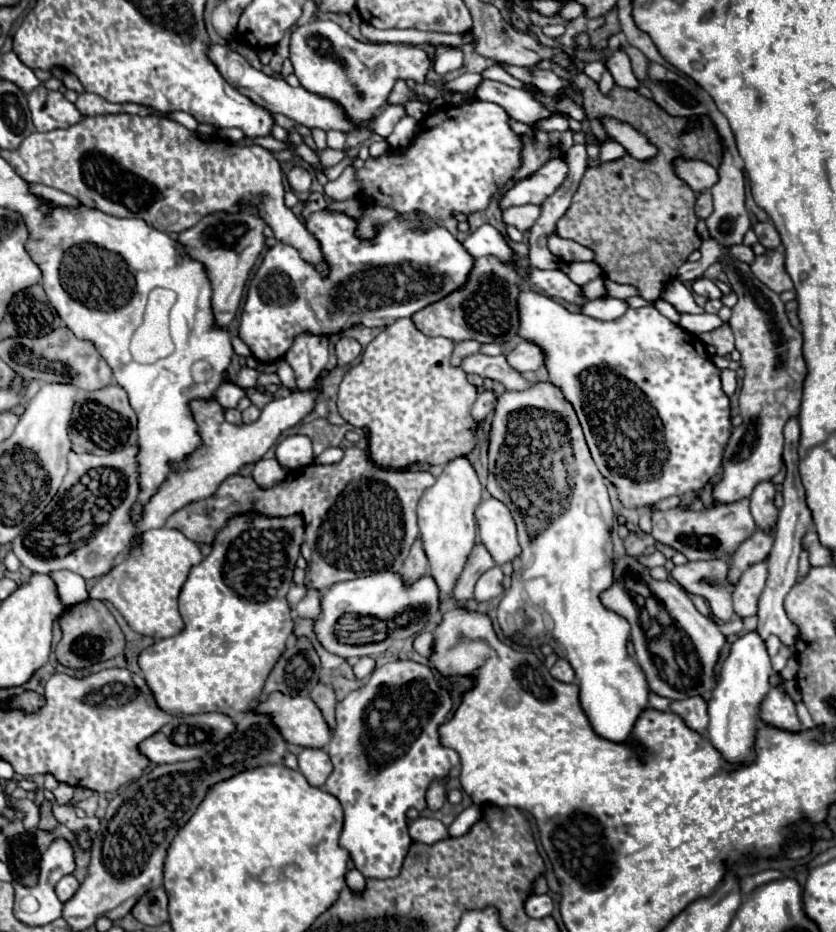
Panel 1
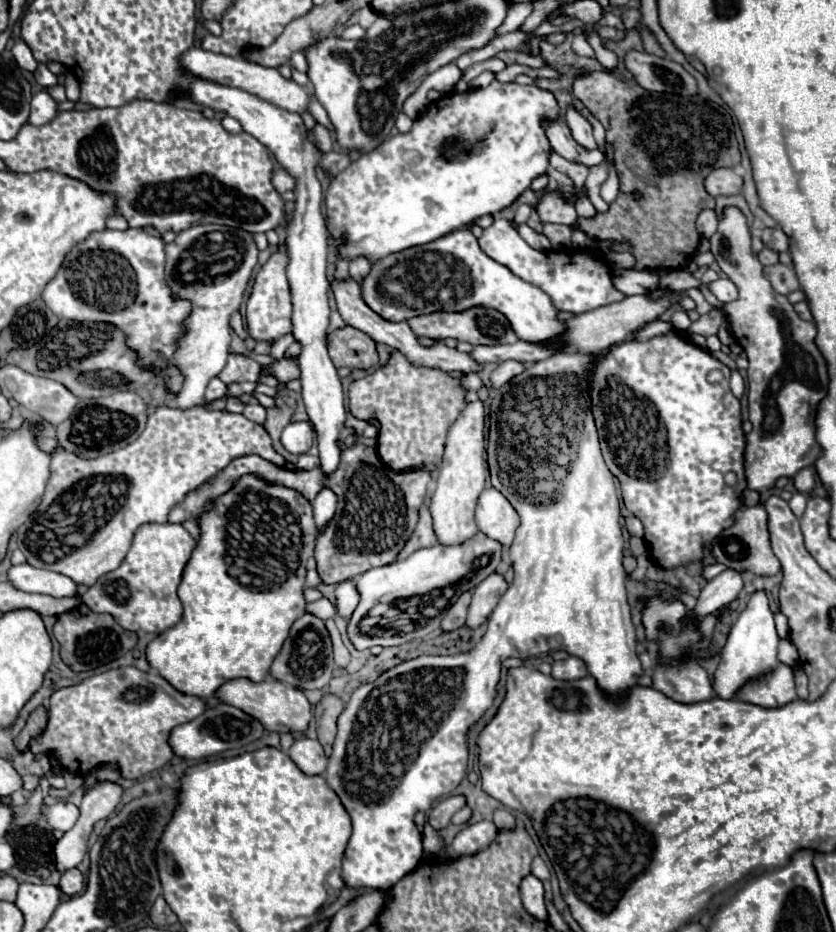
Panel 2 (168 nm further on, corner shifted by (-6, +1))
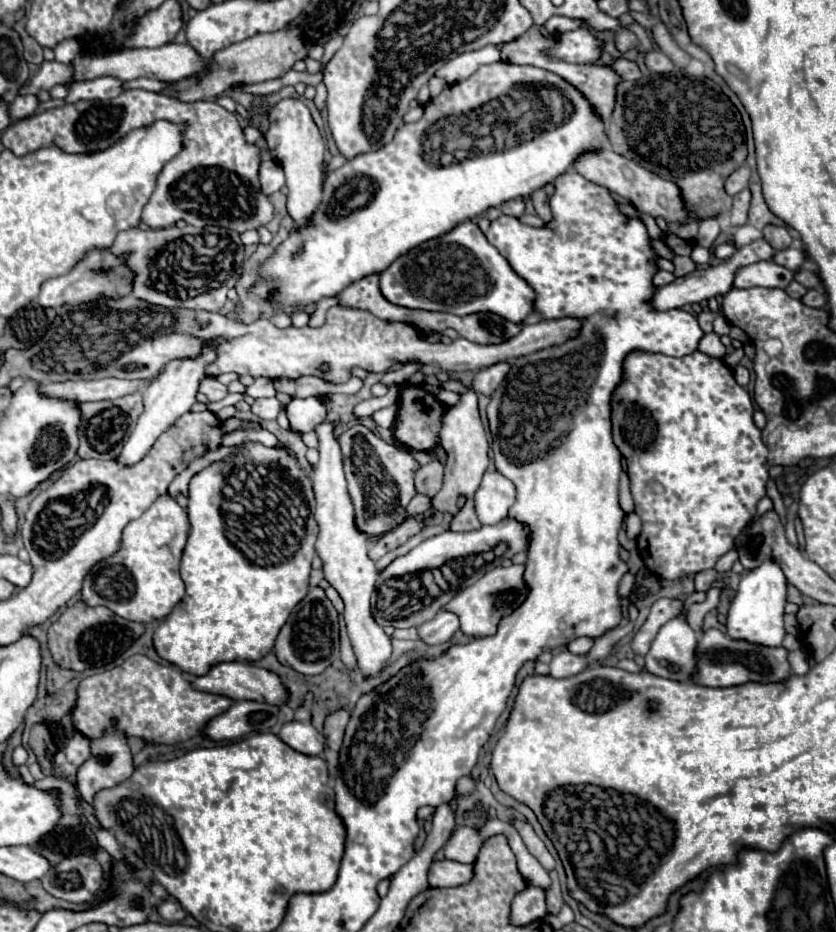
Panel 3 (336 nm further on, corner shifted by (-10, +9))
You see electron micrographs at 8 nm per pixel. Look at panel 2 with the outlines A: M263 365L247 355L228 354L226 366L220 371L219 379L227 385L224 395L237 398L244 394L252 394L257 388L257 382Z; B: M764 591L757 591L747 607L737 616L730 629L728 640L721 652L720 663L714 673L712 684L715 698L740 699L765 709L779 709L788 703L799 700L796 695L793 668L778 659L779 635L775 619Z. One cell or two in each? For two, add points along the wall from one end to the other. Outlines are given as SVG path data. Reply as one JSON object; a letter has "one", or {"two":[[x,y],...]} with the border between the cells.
{"A":{"two":[[256,383],[246,380],[231,382],[227,385]]},"B":{"two":[[780,661],[769,673],[750,680],[737,693],[738,697]]}}

